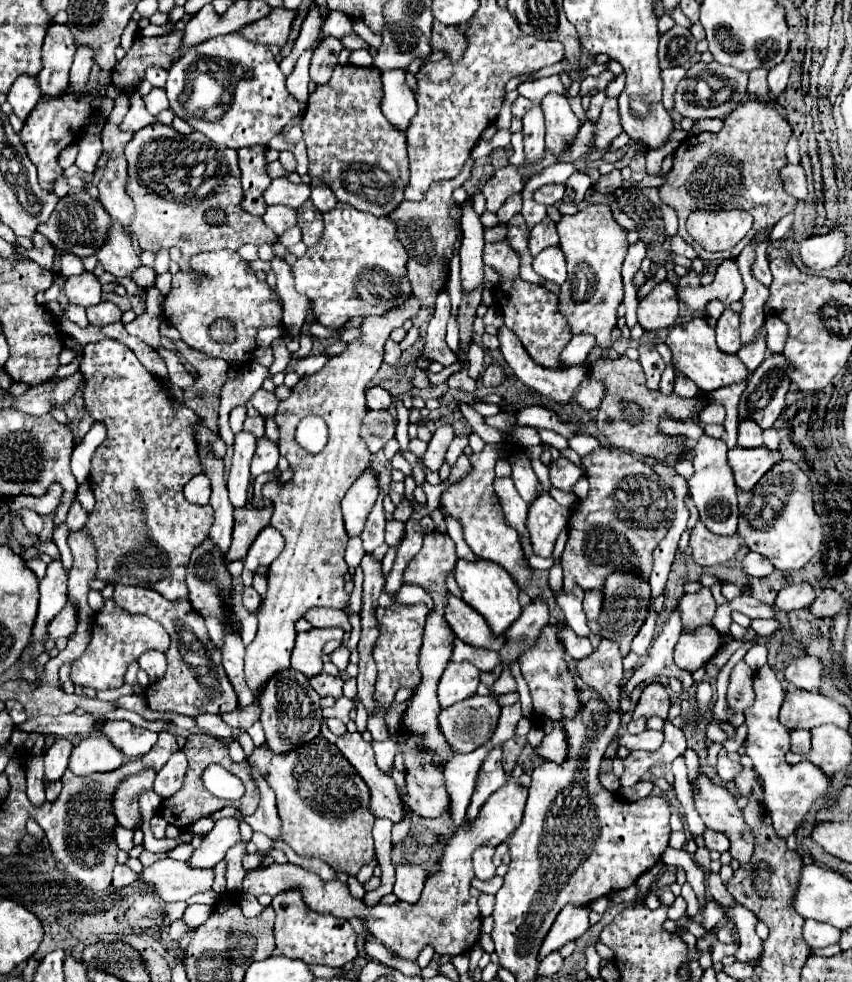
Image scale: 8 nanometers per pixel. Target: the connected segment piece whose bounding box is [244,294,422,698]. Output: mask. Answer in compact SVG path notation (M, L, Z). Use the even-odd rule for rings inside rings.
M412 294L404 306L396 306L396 310L388 310L388 314L364 316L360 324L362 336L348 342L346 350L332 356L320 372L300 378L292 388L292 394L280 402L274 414L280 428L280 454L290 462L294 478L284 488L276 480L266 482L262 488L262 496L274 504L270 524L284 536L286 546L268 568L266 600L262 600L260 610L254 612L258 618L258 634L246 648L244 674L254 698L260 696L260 690L264 690L272 674L290 668L290 652L296 640L294 622L302 618L306 610L312 606L346 608L348 594L344 592L344 576L348 572L348 564L344 562L344 550L348 534L344 530L340 500L370 462L370 452L360 438L362 418L368 412L364 392L382 364L382 350L390 332L414 318L420 308L420 300ZM306 414L324 418L330 428L330 444L316 458L296 458L300 456L300 446L295 441L296 426ZM282 490L290 496L282 496Z

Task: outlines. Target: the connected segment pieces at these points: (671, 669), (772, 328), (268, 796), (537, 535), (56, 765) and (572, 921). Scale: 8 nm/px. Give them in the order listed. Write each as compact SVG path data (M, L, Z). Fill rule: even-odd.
M676 608L676 610L672 610L668 620L664 622L664 628L658 634L658 638L652 642L644 664L632 672L630 680L624 684L622 690L632 692L632 688L636 684L640 684L644 680L652 682L652 678L656 678L656 676L674 676L682 682L684 692L688 692L694 686L694 678L690 672L682 672L672 660L672 650L674 650L674 644L678 642L680 634L682 634L680 612Z
M774 314L766 316L766 350L768 354L778 354L784 350L784 342L786 342L786 332L788 326L776 318Z
M250 764L250 774L260 792L260 806L252 816L246 816L244 820L256 832L262 832L272 840L282 840L280 818L278 818L278 810L276 810L276 796L272 794L272 788L268 786L268 782L264 782L264 776L260 774L260 770L256 770L256 766L252 766L252 764Z
M532 460L532 468L544 486L544 492L530 504L526 526L530 532L530 542L532 542L534 554L538 554L542 558L550 558L558 534L568 526L570 510L560 506L548 494L548 488L550 488L548 466L542 464L540 460Z
M58 738L46 752L44 752L44 784L56 782L64 776L68 768L68 758L72 752L72 742Z
M568 904L552 924L552 930L546 934L540 946L540 960L550 952L560 950L566 942L576 942L588 928L588 908Z

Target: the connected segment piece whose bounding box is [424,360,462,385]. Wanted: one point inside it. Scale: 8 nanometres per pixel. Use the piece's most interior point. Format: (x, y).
(435, 379)

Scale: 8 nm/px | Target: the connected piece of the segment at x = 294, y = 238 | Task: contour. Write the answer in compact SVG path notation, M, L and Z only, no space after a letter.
M294 226L294 228L286 230L286 232L280 236L280 244L284 244L284 246L292 246L292 244L298 244L298 242L300 242L300 238L302 238L300 228L298 228L298 226Z

